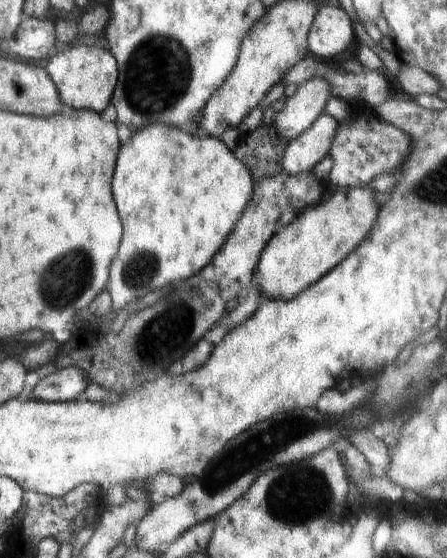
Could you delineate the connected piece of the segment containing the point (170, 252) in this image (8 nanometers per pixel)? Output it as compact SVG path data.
M154 123L153 125L145 125L143 129L134 131L131 135L131 139L121 144L121 149L117 153L117 165L115 165L115 171L113 171L113 183L112 193L115 205L122 223L122 238L118 247L117 255L113 258L110 265L109 277L106 283L107 291L109 291L112 299L112 310L119 311L123 309L127 303L133 303L135 299L151 293L153 289L159 289L163 287L165 283L171 283L171 281L183 281L189 279L193 275L197 275L206 265L211 263L213 256L223 247L225 240L229 237L231 231L235 227L239 216L245 211L245 207L251 203L251 195L253 195L253 180L251 173L245 163L239 161L237 157L233 155L233 152L225 146L222 138L215 139L215 137L209 137L207 134L192 135L187 132L181 131L176 127L170 125L161 125L161 123Z

